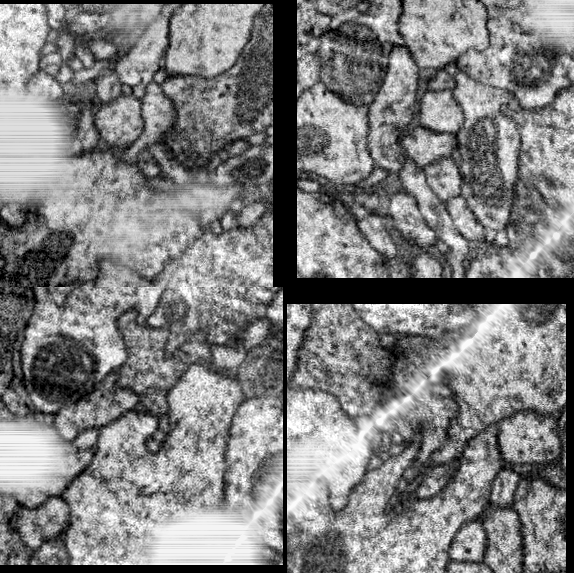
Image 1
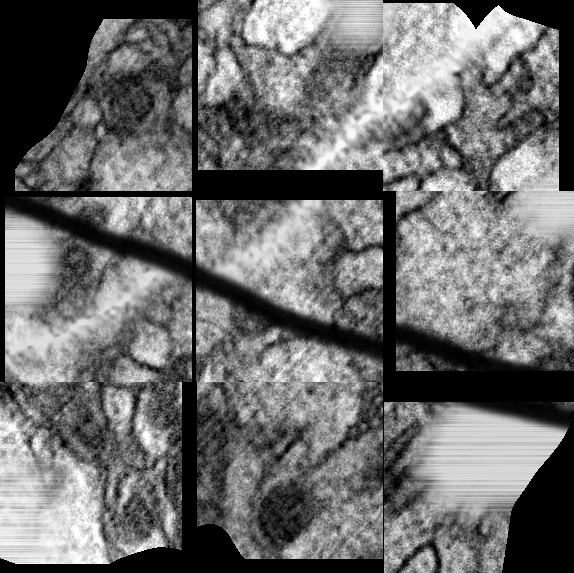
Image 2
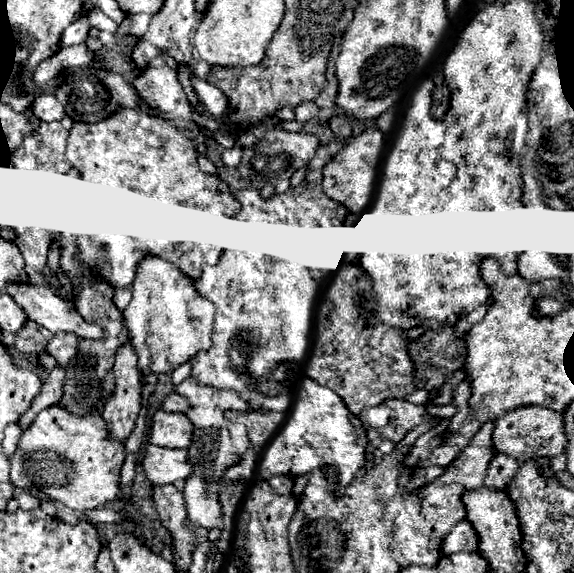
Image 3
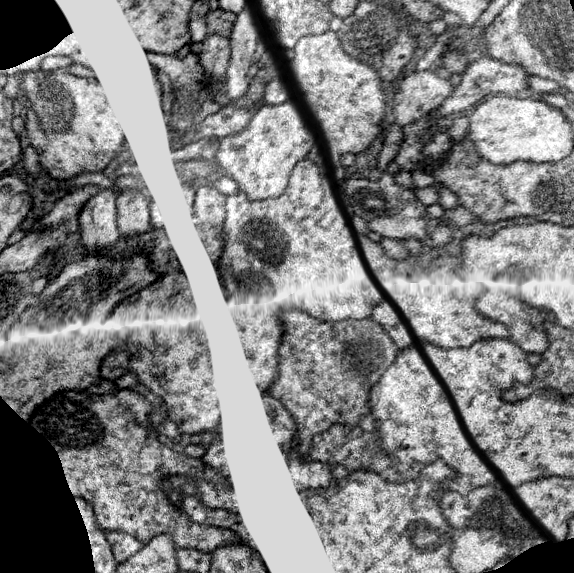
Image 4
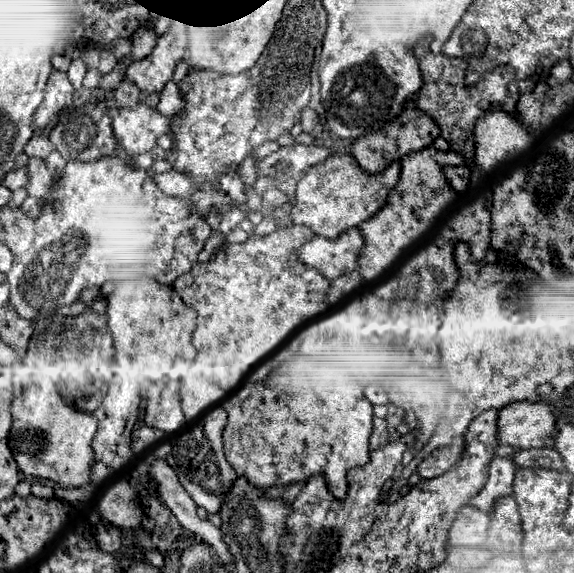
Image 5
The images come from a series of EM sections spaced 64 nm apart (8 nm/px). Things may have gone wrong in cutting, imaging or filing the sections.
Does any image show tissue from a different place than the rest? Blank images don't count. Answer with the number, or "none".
none

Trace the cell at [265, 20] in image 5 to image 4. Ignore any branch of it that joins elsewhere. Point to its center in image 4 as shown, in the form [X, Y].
[520, 130]

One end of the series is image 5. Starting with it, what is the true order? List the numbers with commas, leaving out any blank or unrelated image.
5, 1, 2, 3, 4

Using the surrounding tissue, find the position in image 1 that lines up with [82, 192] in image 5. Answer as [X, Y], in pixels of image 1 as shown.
[62, 196]

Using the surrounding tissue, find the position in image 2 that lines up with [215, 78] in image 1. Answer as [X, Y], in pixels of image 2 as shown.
[287, 54]

